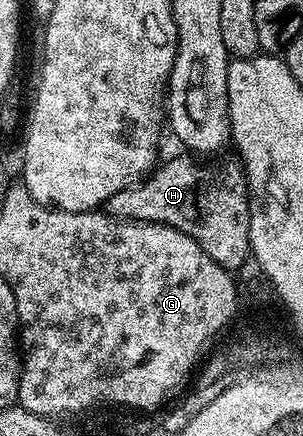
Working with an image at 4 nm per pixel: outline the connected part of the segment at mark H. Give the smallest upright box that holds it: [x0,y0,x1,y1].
[104,154,251,270]

